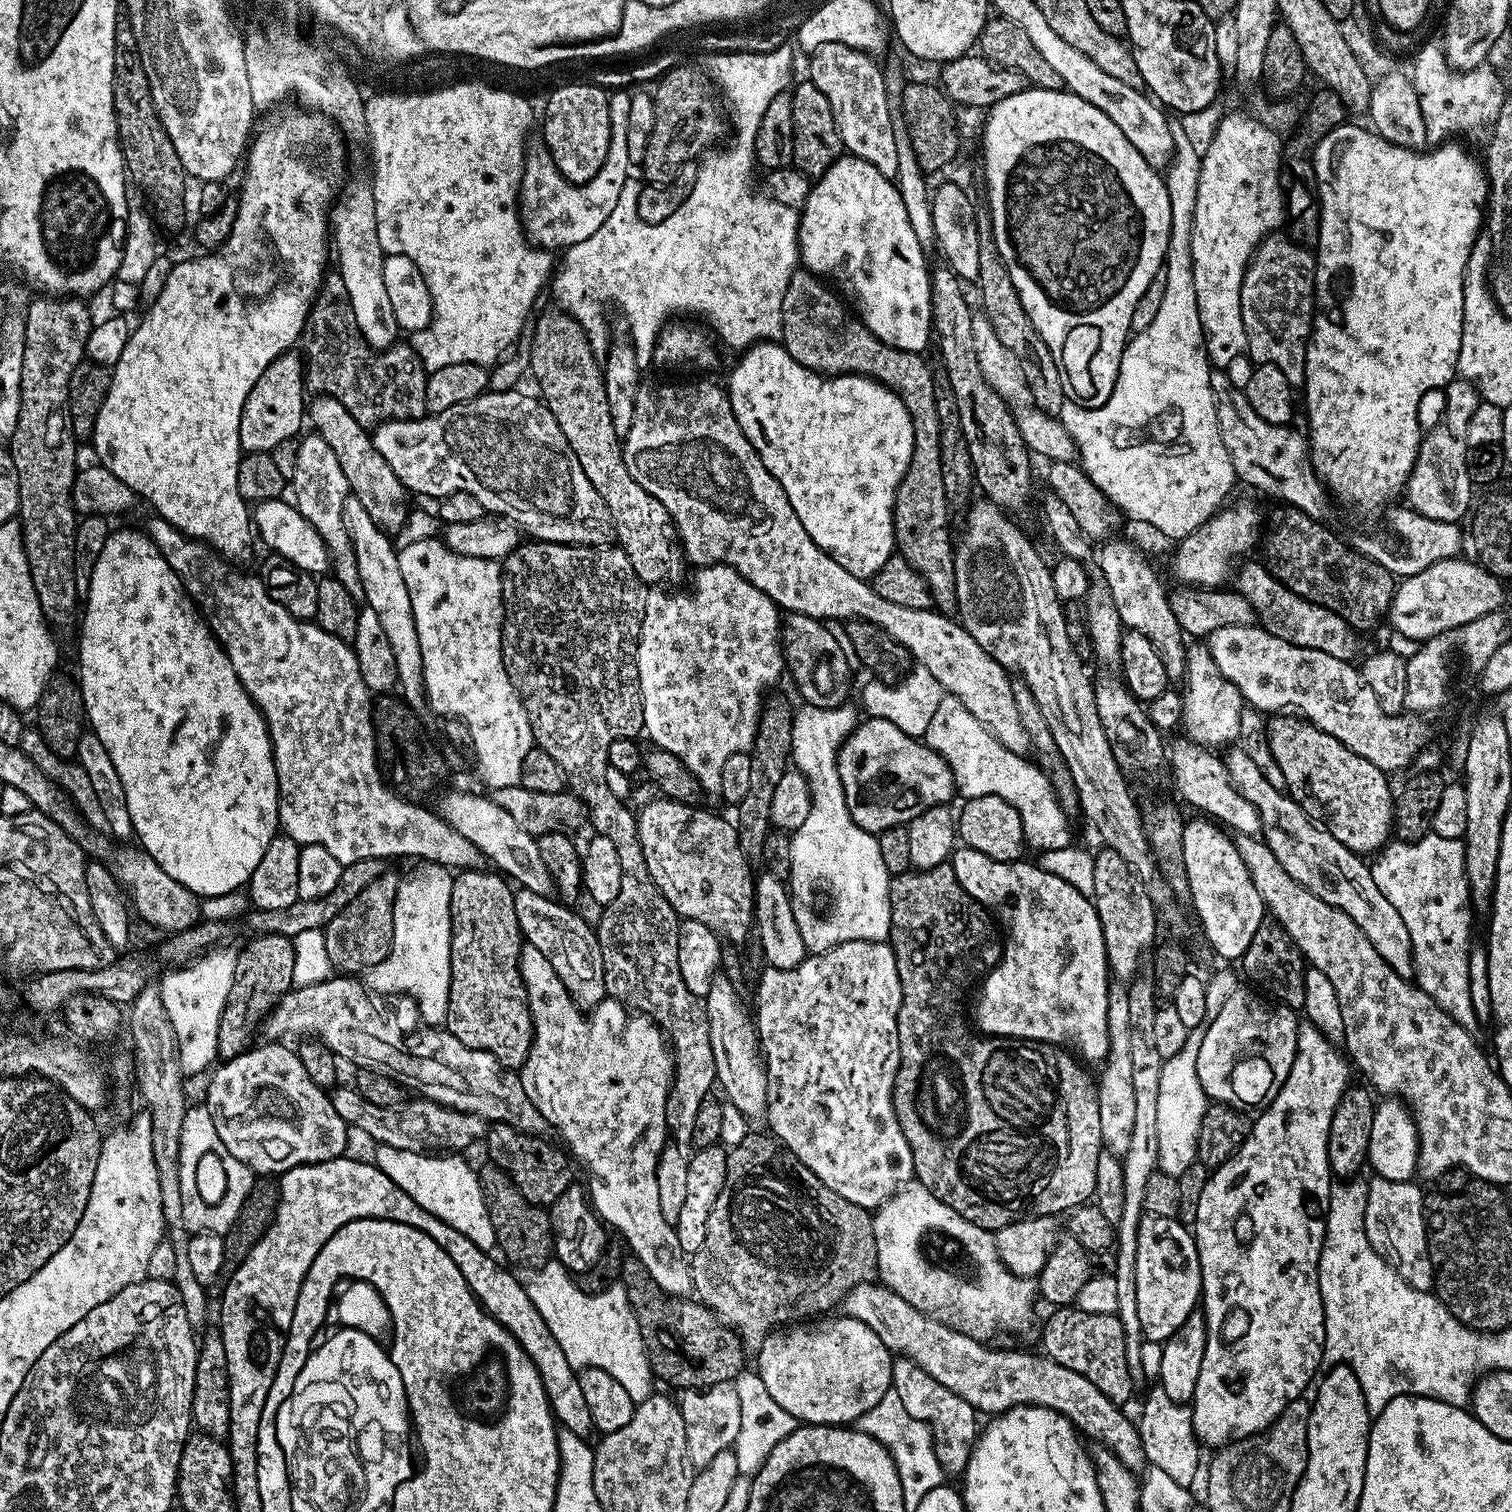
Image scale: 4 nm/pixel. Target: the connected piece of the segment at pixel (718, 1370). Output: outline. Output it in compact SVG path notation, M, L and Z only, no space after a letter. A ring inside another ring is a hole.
M635 1258L622 1262L619 1283L628 1292L628 1301L638 1318L648 1361L657 1381L665 1380L677 1390L683 1390L732 1382L740 1375L745 1367L745 1345L705 1304L668 1295Z

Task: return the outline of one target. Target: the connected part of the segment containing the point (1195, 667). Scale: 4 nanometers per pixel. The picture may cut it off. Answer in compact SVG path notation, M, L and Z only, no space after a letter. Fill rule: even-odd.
M1196 642L1187 649L1188 692L1184 697L1184 718L1182 728L1187 739L1196 744L1216 746L1214 744L1231 745L1238 737L1240 712L1246 706L1246 701L1235 686L1214 666L1214 658L1208 652L1207 643Z

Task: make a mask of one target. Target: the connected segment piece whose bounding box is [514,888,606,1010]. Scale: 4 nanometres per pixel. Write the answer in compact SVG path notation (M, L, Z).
M520 888L514 895L514 914L518 914L521 937L533 944L546 958L546 962L554 966L554 974L562 978L562 986L566 986L572 1001L581 1010L591 1010L600 1005L606 998L606 984L603 981L602 952L599 950L599 938L596 937L597 929L587 924L567 903L531 893L526 888Z

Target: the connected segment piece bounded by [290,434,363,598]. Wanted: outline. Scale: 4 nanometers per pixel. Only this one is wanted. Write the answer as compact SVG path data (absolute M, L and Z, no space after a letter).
M315 434L303 437L298 446L298 466L294 466L294 474L290 477L290 492L293 492L296 508L322 534L322 542L326 544L330 561L331 575L350 594L357 598L363 597L362 582L359 581L358 567L355 561L354 546L351 544L350 534L343 525L343 502L350 495L346 474L342 474L342 466L338 466L338 458L326 438Z

